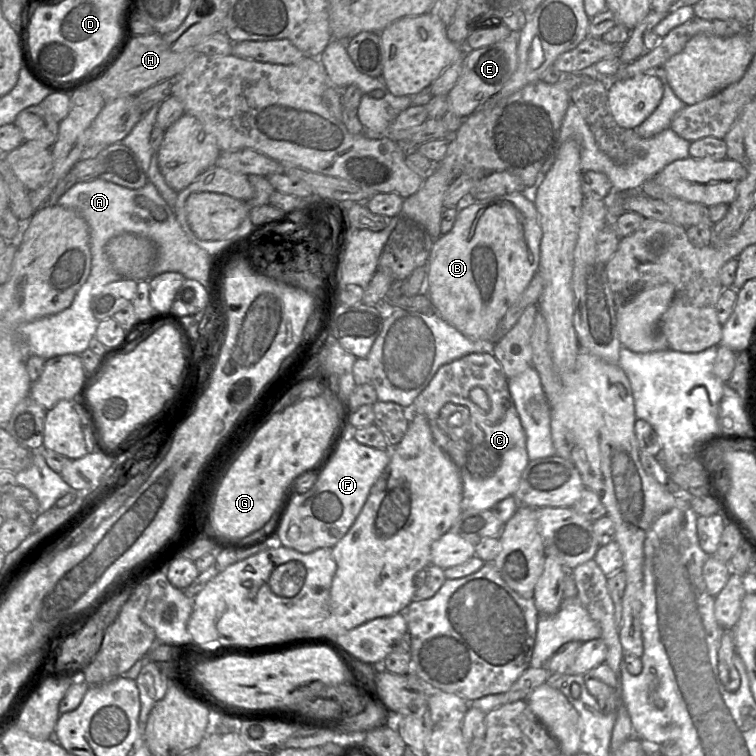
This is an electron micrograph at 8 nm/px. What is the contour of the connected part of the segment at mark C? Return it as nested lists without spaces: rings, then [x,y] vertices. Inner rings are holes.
[[[471,353],[441,366],[411,407],[404,408],[408,422],[413,421],[416,414],[427,417],[434,441],[459,469],[463,482],[462,511],[491,509],[504,498],[514,496],[530,460],[526,450],[526,434],[509,392],[508,378],[492,353]],[[475,387],[487,393],[489,411],[483,411],[471,401],[469,393]],[[447,403],[462,405],[469,410],[469,430],[458,440],[452,440],[437,425],[440,410]]]

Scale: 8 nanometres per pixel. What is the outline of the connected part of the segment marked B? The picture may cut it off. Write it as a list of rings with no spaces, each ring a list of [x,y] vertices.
[[[511,193],[477,201],[457,214],[452,229],[434,240],[428,259],[426,293],[434,310],[475,340],[490,340],[497,324],[524,292],[540,264],[542,228],[531,194]]]

